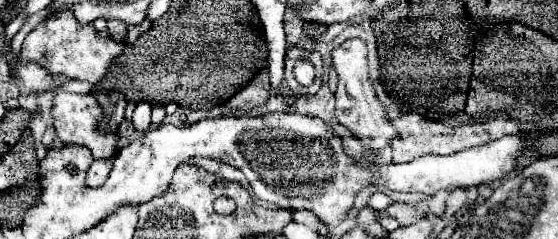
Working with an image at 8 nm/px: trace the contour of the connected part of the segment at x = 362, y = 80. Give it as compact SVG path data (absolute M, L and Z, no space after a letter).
M357 38L345 40L341 46L337 46L333 50L333 64L339 74L339 84L337 84L337 92L335 92L335 98L337 98L335 116L337 116L337 122L341 126L345 126L355 138L359 138L365 148L379 150L379 148L385 148L397 136L397 130L385 118L385 108L381 106L381 102L375 96L375 90L369 82L365 56L367 56L365 42L357 40Z

